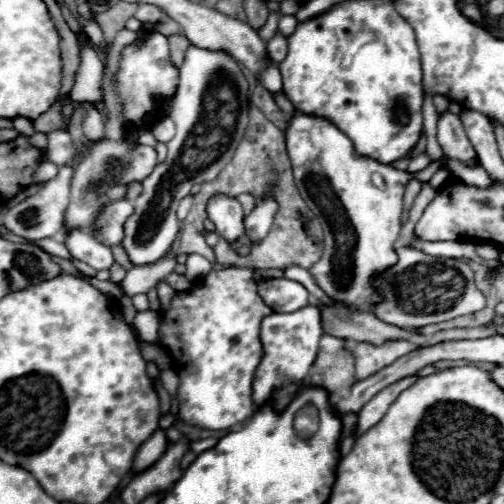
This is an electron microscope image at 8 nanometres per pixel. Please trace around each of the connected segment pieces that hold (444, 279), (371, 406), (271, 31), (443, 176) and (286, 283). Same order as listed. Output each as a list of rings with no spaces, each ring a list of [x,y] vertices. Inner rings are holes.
[[[399,246],[397,256],[399,262],[375,278],[375,286],[385,296],[385,302],[375,306],[379,320],[403,330],[417,330],[485,308],[485,296],[475,286],[475,274],[465,260],[429,256],[411,246]]]
[[[407,376],[403,380],[397,380],[395,384],[389,384],[387,388],[383,388],[381,392],[377,392],[359,412],[359,420],[357,420],[357,434],[363,434],[365,430],[369,430],[371,426],[375,426],[387,412],[387,408],[397,400],[397,396],[407,390],[411,384],[415,384],[419,380],[419,376]]]
[[[271,12],[267,24],[259,30],[259,38],[261,38],[263,42],[269,42],[269,40],[277,34],[277,20],[279,20],[279,16],[281,16],[279,12]]]
[[[439,168],[433,176],[431,176],[431,180],[427,182],[433,190],[439,190],[439,188],[443,188],[443,184],[447,184],[447,180],[451,178],[451,174],[447,172],[447,170],[443,170],[443,168]]]
[[[273,278],[261,282],[259,294],[275,312],[295,312],[309,304],[309,292],[305,290],[305,286],[287,278]]]

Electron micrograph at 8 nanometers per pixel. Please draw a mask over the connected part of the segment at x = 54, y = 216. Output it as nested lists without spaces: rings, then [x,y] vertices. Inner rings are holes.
[[[71,164],[61,166],[53,180],[45,182],[33,196],[25,198],[19,204],[13,204],[7,210],[3,226],[9,232],[13,232],[13,234],[17,234],[17,236],[21,236],[21,238],[25,238],[29,242],[37,242],[41,238],[49,238],[49,236],[55,236],[57,232],[61,232],[63,226],[65,226],[63,224],[63,214],[65,214],[65,210],[69,206],[69,184],[71,184],[71,178],[73,178],[73,166]]]

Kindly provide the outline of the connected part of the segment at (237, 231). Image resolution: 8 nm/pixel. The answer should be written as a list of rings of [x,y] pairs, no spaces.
[[[213,196],[207,206],[209,220],[213,220],[217,234],[225,240],[235,242],[243,240],[245,226],[243,226],[243,208],[235,198],[229,196]]]

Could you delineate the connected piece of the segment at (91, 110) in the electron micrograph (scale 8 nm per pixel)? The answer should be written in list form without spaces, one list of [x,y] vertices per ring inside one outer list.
[[[81,102],[81,108],[85,110],[85,116],[83,116],[83,134],[89,140],[103,138],[103,118],[101,118],[99,110],[95,108],[95,104]]]

